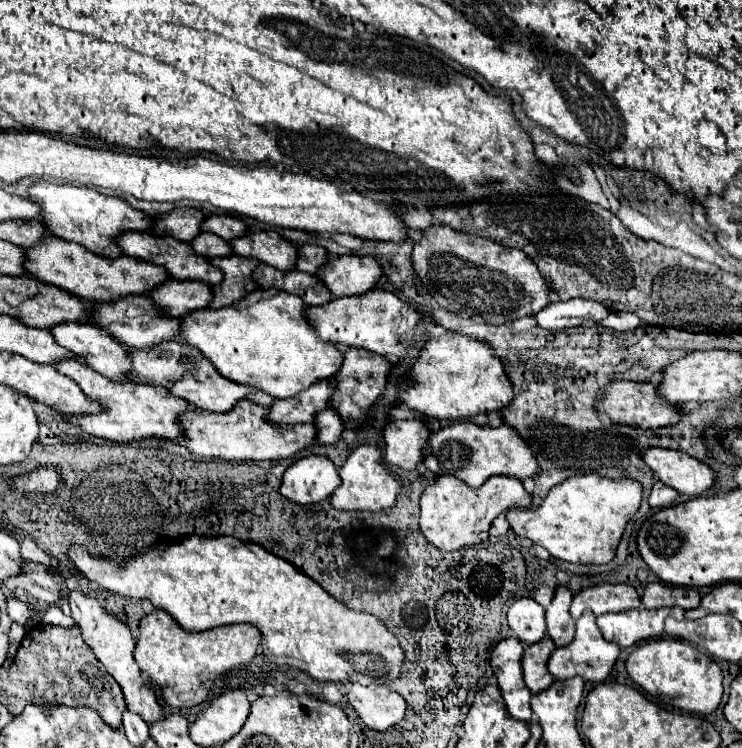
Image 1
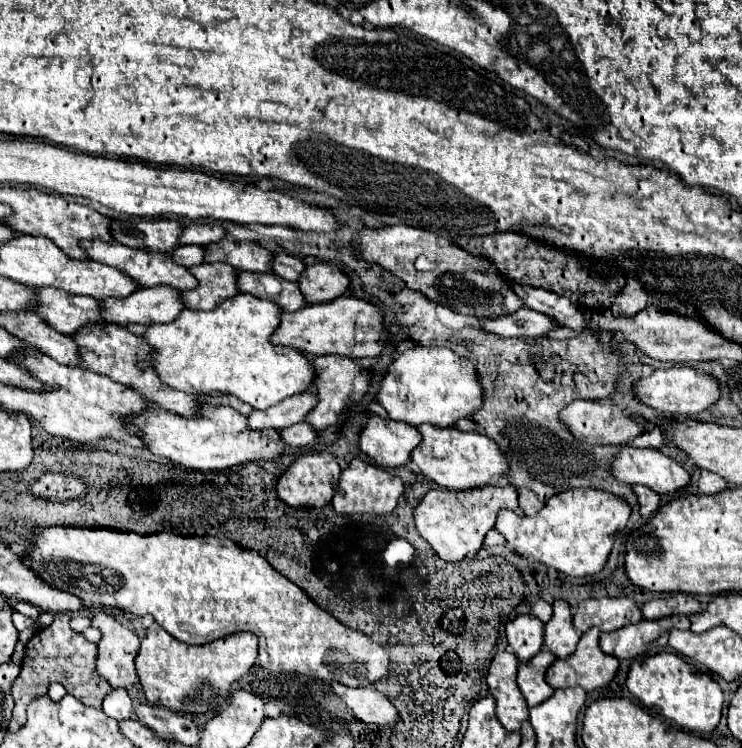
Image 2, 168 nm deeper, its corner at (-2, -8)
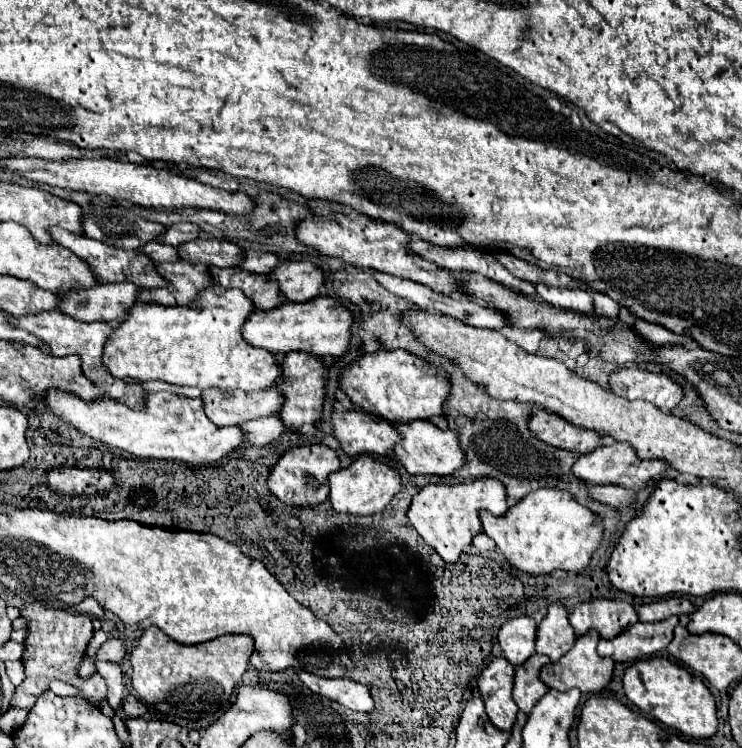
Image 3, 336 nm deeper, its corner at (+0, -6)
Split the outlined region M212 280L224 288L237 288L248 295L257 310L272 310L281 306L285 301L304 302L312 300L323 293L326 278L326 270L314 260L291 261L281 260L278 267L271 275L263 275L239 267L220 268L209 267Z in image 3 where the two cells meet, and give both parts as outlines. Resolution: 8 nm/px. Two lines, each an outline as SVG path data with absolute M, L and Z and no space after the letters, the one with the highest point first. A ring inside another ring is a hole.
M281 260L270 276L279 284L285 301L304 302L323 293L325 273L314 260Z
M209 267L212 280L224 288L237 288L248 295L257 310L272 310L285 302L279 284L269 275L258 274L239 267Z

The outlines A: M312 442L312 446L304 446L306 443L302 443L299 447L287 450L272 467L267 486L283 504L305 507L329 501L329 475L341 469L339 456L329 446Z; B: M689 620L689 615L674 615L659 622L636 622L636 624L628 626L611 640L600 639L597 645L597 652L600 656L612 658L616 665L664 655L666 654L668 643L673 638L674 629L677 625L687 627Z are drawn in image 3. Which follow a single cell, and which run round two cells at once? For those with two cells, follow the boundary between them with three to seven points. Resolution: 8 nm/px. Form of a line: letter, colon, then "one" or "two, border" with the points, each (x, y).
A: one
B: one

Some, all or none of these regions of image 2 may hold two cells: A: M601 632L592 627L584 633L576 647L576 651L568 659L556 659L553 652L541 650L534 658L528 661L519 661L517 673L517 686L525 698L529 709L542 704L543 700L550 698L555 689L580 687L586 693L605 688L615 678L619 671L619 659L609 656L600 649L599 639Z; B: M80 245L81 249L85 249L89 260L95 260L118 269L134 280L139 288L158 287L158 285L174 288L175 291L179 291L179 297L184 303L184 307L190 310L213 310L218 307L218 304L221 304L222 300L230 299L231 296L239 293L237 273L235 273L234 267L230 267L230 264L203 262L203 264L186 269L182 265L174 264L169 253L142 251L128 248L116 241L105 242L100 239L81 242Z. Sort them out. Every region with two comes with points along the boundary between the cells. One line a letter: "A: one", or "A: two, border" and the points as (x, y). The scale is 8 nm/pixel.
A: two, border (556, 659), (545, 670), (544, 675), (545, 680), (555, 688)
B: two, border (187, 268), (187, 271), (197, 281), (197, 284), (190, 289), (179, 292)

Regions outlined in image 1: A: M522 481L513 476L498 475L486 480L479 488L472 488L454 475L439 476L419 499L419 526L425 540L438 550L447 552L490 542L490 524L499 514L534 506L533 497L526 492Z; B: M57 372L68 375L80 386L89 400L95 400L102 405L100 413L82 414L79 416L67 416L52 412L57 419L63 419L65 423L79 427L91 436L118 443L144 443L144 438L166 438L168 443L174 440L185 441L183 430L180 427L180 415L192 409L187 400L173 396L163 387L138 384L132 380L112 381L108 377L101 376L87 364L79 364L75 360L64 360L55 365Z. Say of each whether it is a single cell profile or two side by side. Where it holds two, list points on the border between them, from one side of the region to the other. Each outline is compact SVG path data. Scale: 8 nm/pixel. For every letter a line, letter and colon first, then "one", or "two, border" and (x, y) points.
A: one
B: one

